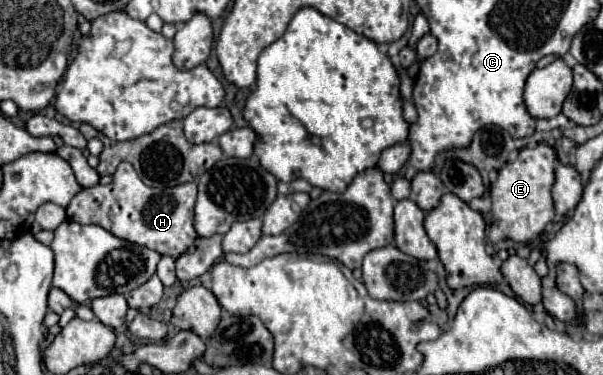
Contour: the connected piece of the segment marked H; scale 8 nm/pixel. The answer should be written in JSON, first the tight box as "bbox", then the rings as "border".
{"bbox":[66,162,196,258],"border":[[[120,162],[112,182],[102,186],[84,188],[76,194],[66,208],[70,220],[78,224],[96,224],[104,230],[110,230],[114,236],[134,242],[138,246],[146,246],[156,250],[158,254],[166,254],[178,258],[196,242],[196,230],[192,224],[196,204],[196,184],[180,184],[174,188],[150,188],[146,186],[130,162]]]}

